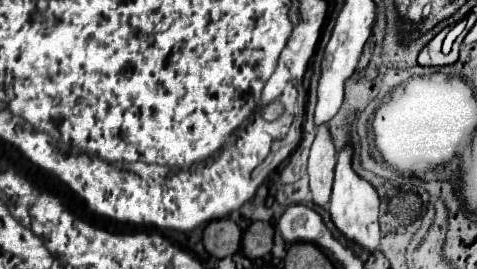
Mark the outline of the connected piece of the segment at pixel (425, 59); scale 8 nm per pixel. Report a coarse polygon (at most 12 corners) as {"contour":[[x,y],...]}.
{"contour":[[448,28],[436,34],[420,52],[420,66],[446,66],[458,60],[458,46],[446,56],[442,40]]}

